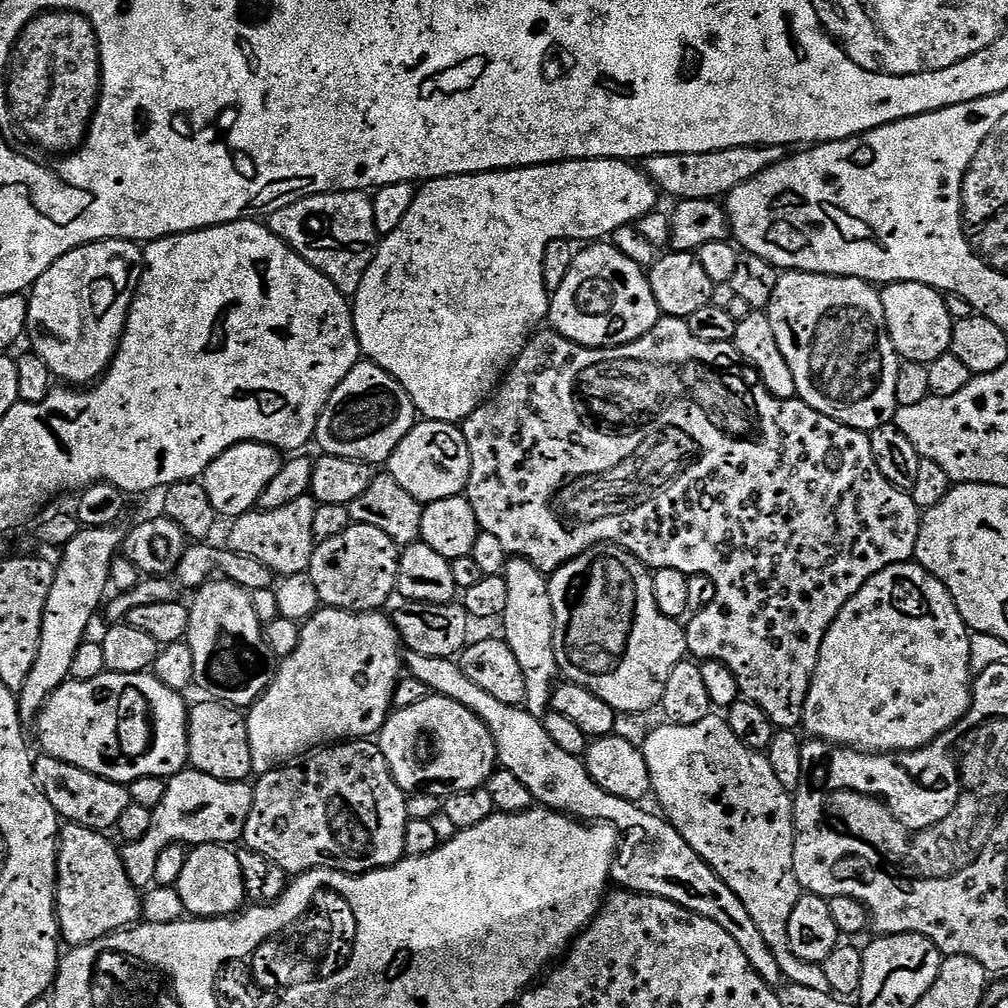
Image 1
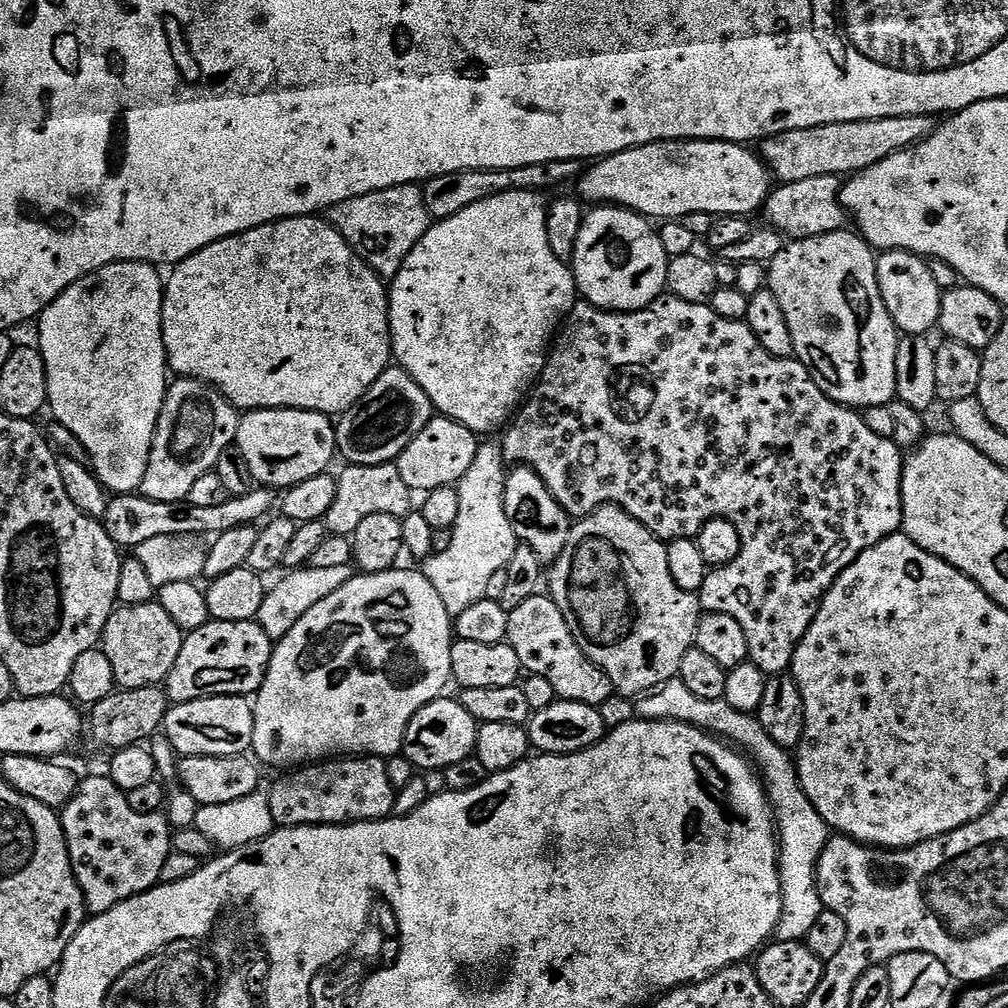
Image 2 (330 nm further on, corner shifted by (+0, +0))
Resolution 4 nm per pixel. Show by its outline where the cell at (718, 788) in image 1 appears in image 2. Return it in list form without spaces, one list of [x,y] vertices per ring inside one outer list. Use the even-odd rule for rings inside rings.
[[[678,678],[667,680],[661,688],[639,697],[635,705],[637,717],[641,720],[673,720],[695,728],[703,728],[704,731],[731,742],[739,751],[750,757],[758,769],[760,779],[764,781],[764,791],[768,794],[768,802],[772,806],[778,825],[782,918],[776,927],[775,939],[790,942],[807,938],[818,919],[818,914],[826,910],[818,894],[816,867],[818,858],[830,839],[830,829],[822,814],[814,810],[810,798],[806,798],[802,790],[793,753],[778,746],[778,742],[774,742],[770,734],[766,734],[759,715],[734,710],[734,706],[730,706],[725,700],[697,698]]]

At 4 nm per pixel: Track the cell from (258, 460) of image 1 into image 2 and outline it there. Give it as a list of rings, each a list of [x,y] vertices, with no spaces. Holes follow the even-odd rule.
[[[257,408],[245,411],[240,418],[235,446],[242,450],[257,485],[269,490],[287,490],[298,482],[306,482],[306,478],[328,472],[332,459],[338,456],[336,424],[320,412],[303,412],[297,408]]]

